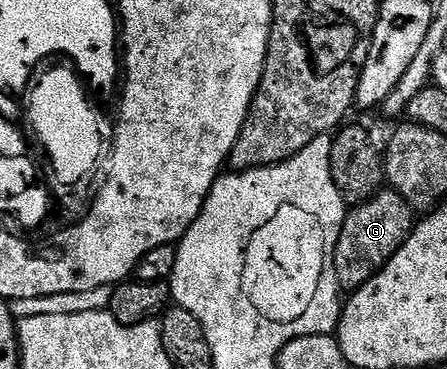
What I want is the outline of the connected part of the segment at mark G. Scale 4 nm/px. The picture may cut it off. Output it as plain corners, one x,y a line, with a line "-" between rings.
392,190
379,191
362,204
350,207
345,213
343,230
339,234
339,242
333,255
338,285
342,289
349,288
348,290
356,290
365,285
374,272
397,253
399,246
403,246
414,223
414,209
409,207
409,203
400,194

